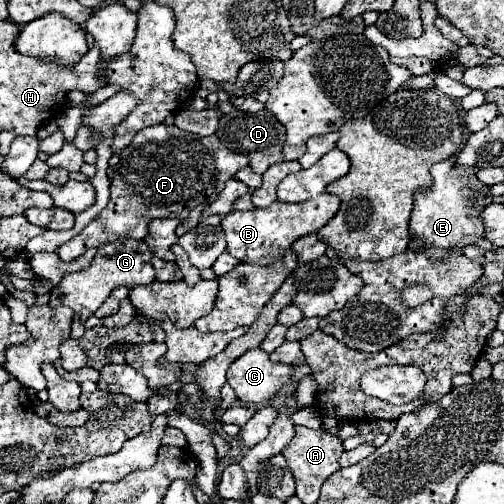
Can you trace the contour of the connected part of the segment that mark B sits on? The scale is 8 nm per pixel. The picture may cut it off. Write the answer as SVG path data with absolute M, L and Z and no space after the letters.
M320 194L312 200L300 202L300 204L286 204L286 202L272 202L264 210L248 210L240 212L234 210L222 218L222 230L226 232L228 240L228 252L238 258L244 264L256 264L256 266L268 266L278 260L278 256L286 254L294 240L306 234L318 232L340 208L340 198L334 194Z

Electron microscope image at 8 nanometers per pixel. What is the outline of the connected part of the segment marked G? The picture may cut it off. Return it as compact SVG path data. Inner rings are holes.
M116 240L110 242L106 246L102 246L94 258L94 262L90 264L90 268L74 272L70 276L64 276L60 280L60 284L56 284L50 292L50 308L58 308L58 306L68 306L72 308L82 322L86 322L110 296L110 292L118 286L146 286L152 284L156 278L156 272L150 264L150 256L152 252L148 250L144 240Z

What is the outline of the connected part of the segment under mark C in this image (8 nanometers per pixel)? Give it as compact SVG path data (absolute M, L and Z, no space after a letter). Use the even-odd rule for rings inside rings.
M262 348L240 356L226 374L228 384L244 404L264 404L290 380L290 366L270 362Z

